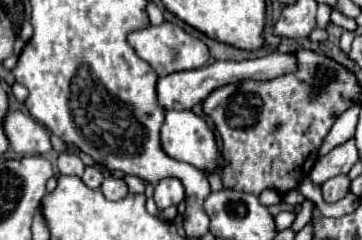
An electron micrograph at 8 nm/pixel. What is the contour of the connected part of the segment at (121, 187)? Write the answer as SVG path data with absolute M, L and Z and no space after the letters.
M108 175L100 187L102 195L108 199L108 201L120 201L122 197L126 197L128 193L128 187L124 183L124 179L118 179L118 177L112 177Z

